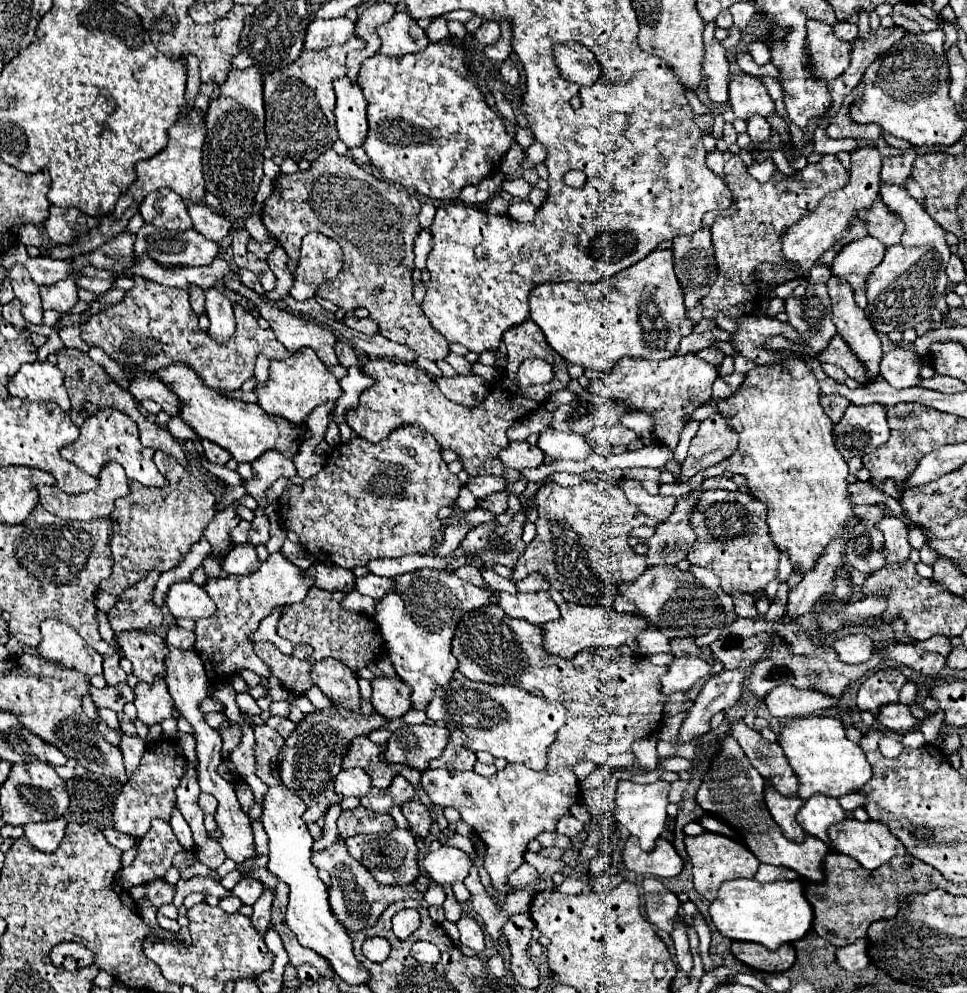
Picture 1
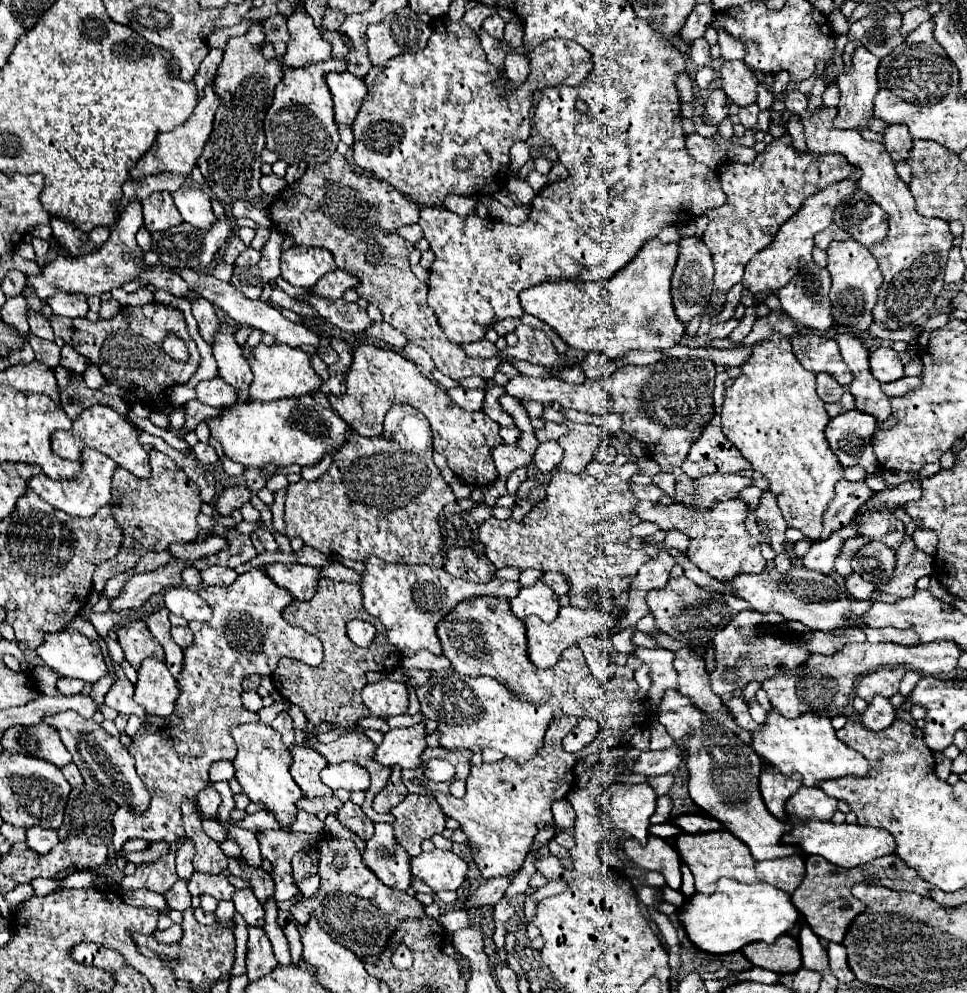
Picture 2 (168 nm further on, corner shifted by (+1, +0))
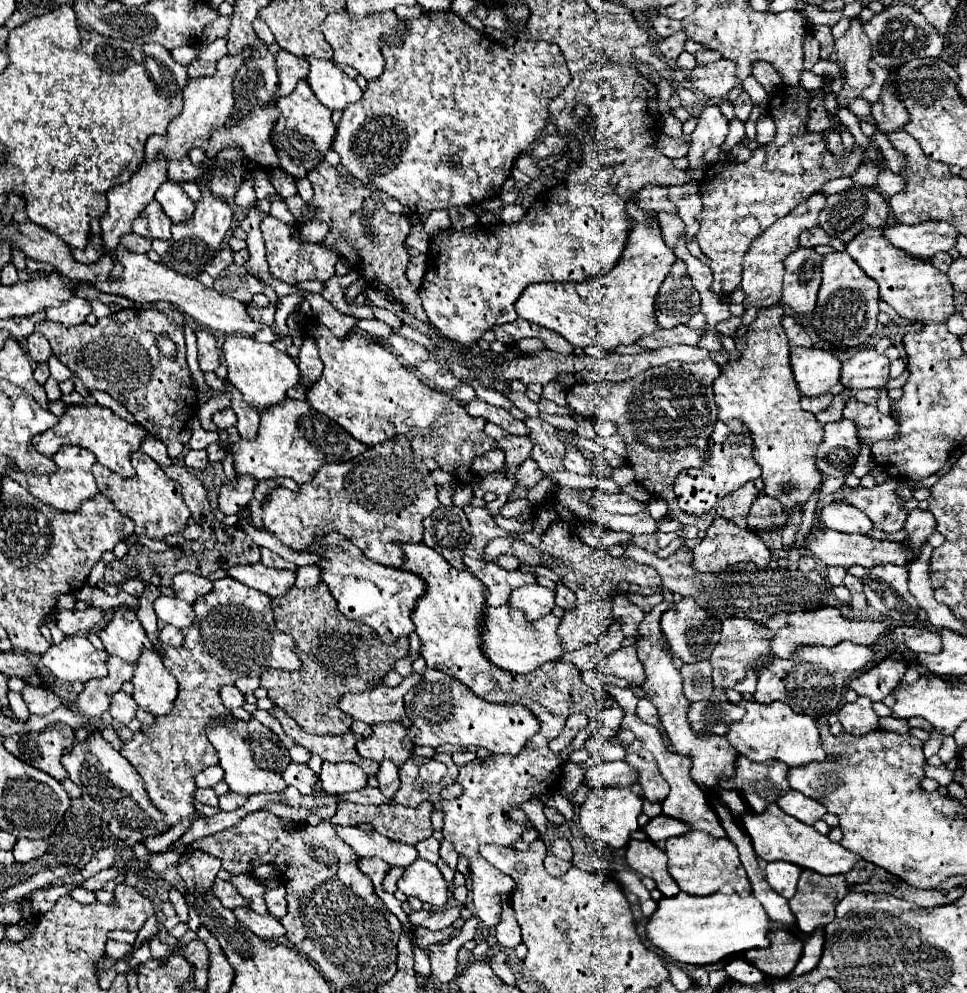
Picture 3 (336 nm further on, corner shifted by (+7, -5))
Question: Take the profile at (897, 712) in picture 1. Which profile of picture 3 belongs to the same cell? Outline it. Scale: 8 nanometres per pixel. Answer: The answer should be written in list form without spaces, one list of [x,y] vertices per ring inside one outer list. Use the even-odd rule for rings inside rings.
[[[857,697],[857,701],[845,703],[837,715],[843,729],[855,737],[875,731],[879,727],[879,717],[875,715],[873,703],[867,697]]]

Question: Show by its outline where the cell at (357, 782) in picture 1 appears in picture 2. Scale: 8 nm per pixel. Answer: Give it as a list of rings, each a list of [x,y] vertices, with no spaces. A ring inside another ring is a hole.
[[[341,762],[341,764],[329,764],[325,770],[321,770],[321,780],[331,790],[367,790],[369,788],[369,772],[357,764]]]

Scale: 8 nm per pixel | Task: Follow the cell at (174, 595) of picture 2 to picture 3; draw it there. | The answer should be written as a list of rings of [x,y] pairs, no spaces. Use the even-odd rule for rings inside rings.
[[[161,595],[155,599],[153,607],[155,607],[155,613],[161,621],[165,621],[173,627],[179,627],[179,629],[189,627],[195,619],[193,607],[189,603],[183,603],[183,599],[179,599],[179,597]]]

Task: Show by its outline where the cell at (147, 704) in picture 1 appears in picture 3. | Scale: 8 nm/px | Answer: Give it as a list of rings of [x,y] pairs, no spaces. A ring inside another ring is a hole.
[[[143,651],[133,675],[135,703],[153,715],[167,715],[177,695],[177,679],[167,671],[157,651]]]

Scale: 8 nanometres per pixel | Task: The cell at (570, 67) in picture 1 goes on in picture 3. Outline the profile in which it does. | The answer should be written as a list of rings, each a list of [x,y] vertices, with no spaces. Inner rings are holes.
[[[425,11],[417,19],[401,19],[401,21],[405,21],[405,25],[407,25],[407,31],[403,33],[401,43],[391,43],[391,45],[383,43],[381,53],[385,59],[385,71],[381,77],[369,81],[367,91],[363,93],[363,97],[357,103],[351,103],[343,111],[343,117],[337,123],[337,135],[331,141],[331,149],[335,153],[339,153],[341,165],[353,177],[357,177],[367,187],[375,185],[377,189],[381,189],[389,197],[397,199],[401,205],[405,205],[407,209],[411,209],[419,217],[429,215],[431,211],[437,211],[437,209],[463,207],[463,205],[473,207],[475,203],[497,197],[501,193],[501,185],[511,177],[511,169],[513,169],[515,159],[519,155],[523,155],[531,147],[531,143],[539,137],[539,133],[545,129],[547,119],[549,119],[547,117],[547,105],[571,81],[571,73],[567,69],[567,63],[565,63],[565,57],[563,57],[559,45],[547,43],[547,41],[533,41],[529,37],[519,37],[511,47],[503,47],[491,35],[483,35],[481,31],[475,31],[473,27],[469,27],[453,11]]]

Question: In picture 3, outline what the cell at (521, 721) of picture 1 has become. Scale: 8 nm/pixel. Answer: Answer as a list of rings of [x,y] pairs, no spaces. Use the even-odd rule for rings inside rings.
[[[429,667],[423,671],[421,683],[411,687],[411,691],[405,695],[405,713],[419,729],[413,743],[427,747],[477,745],[489,749],[491,753],[517,755],[539,731],[539,721],[527,711],[527,707],[487,703],[471,695],[471,691],[467,691],[457,679]]]

